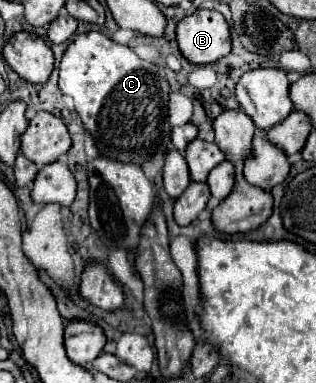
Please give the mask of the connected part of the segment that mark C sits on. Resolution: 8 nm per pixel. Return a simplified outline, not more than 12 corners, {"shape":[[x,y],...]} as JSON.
{"shape":[[103,33],[75,37],[59,89],[107,159],[165,155],[169,83]]}

